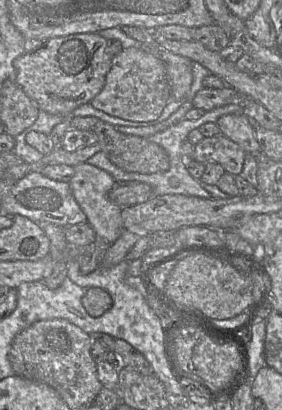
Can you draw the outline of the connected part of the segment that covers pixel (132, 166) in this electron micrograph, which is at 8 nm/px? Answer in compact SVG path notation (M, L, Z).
M102 120L93 126L91 131L97 137L100 151L105 153L111 163L126 172L151 174L169 169L169 158L165 150L144 137L120 133L113 125Z

